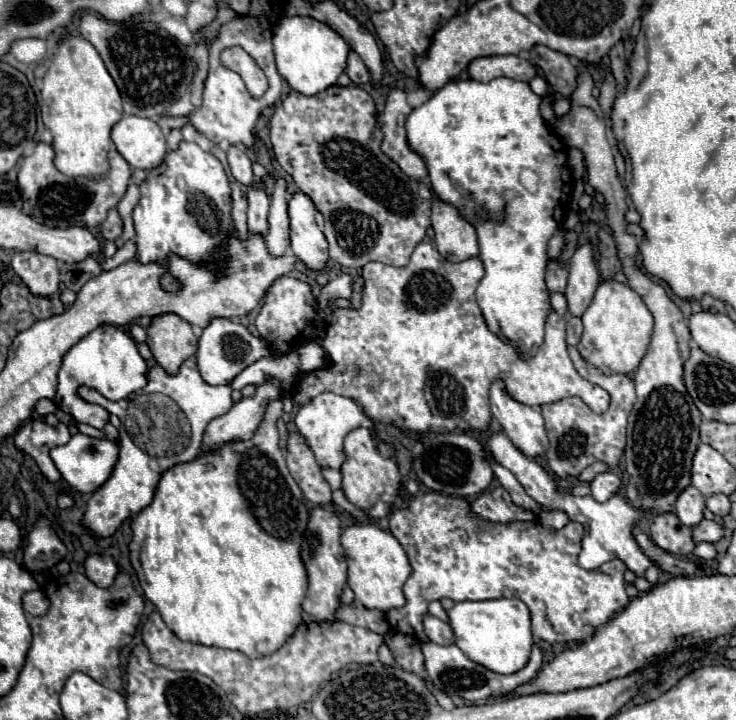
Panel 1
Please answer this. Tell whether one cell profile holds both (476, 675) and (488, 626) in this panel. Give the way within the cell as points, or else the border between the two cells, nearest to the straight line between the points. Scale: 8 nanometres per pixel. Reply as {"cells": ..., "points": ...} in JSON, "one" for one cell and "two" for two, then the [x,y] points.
{"cells":"two","points":[[454,645],[457,645],[465,653],[465,656],[469,657],[469,660],[488,668],[491,672],[509,675],[518,671]]}

